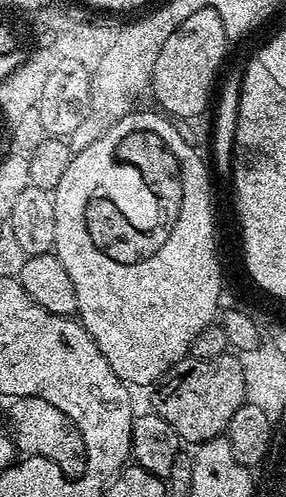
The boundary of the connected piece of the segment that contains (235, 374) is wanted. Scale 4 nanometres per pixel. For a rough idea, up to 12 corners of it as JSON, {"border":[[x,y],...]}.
{"border":[[241,357],[185,358],[151,411],[185,445],[227,433],[246,402]]}

